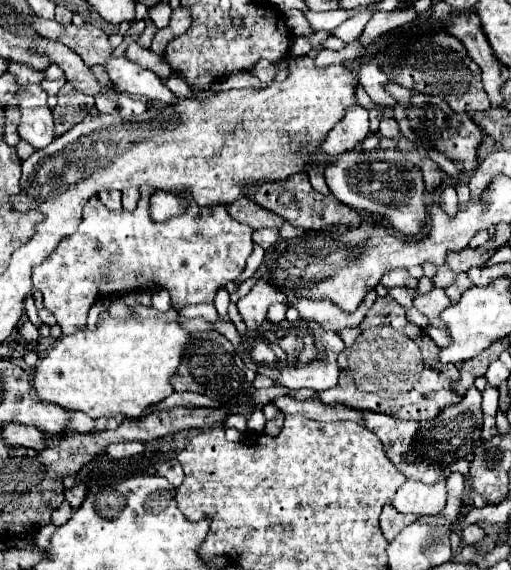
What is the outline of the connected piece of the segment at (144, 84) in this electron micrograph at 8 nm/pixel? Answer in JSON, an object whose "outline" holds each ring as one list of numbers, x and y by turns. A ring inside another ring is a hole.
{"outline":[[125,56,109,58,105,68,109,72,111,86,115,90,123,90,137,98,145,96,147,100,159,100,165,104,179,102,179,98,163,84,163,80,157,74,153,74,147,68,141,68,139,64,127,60]]}

